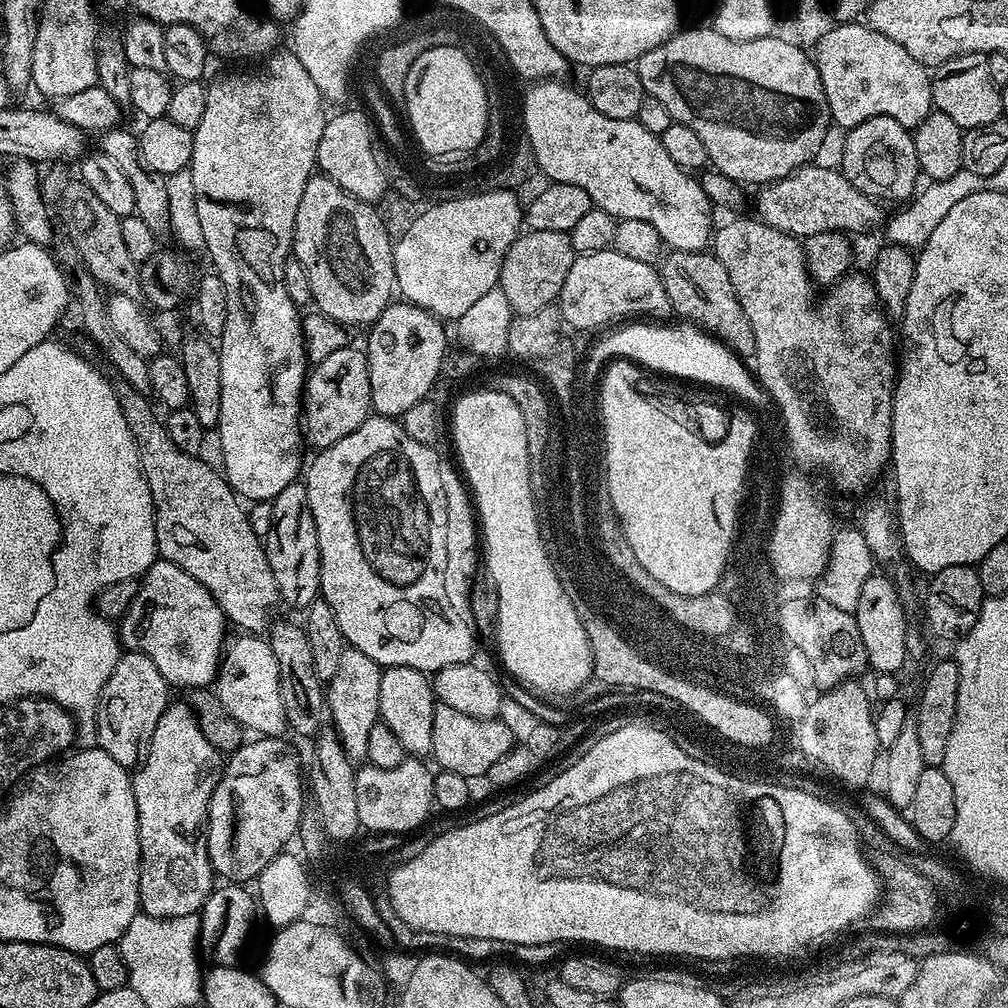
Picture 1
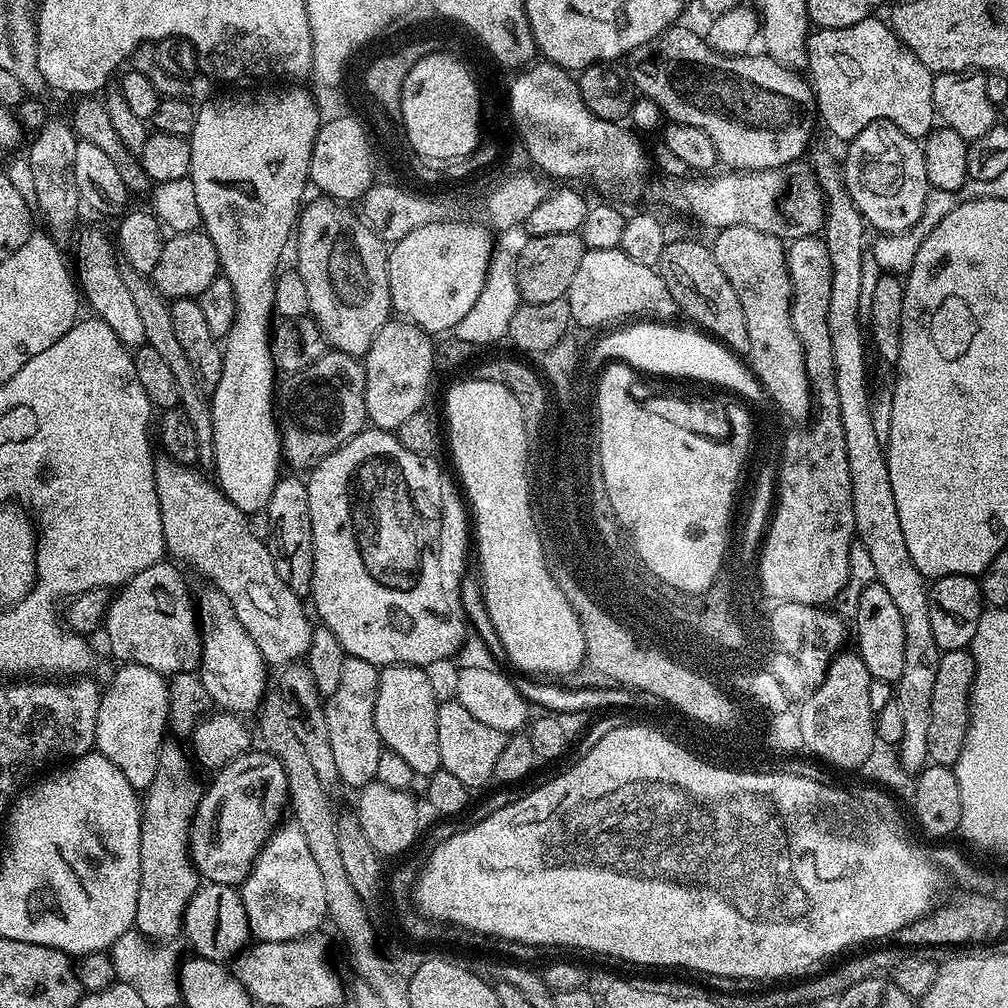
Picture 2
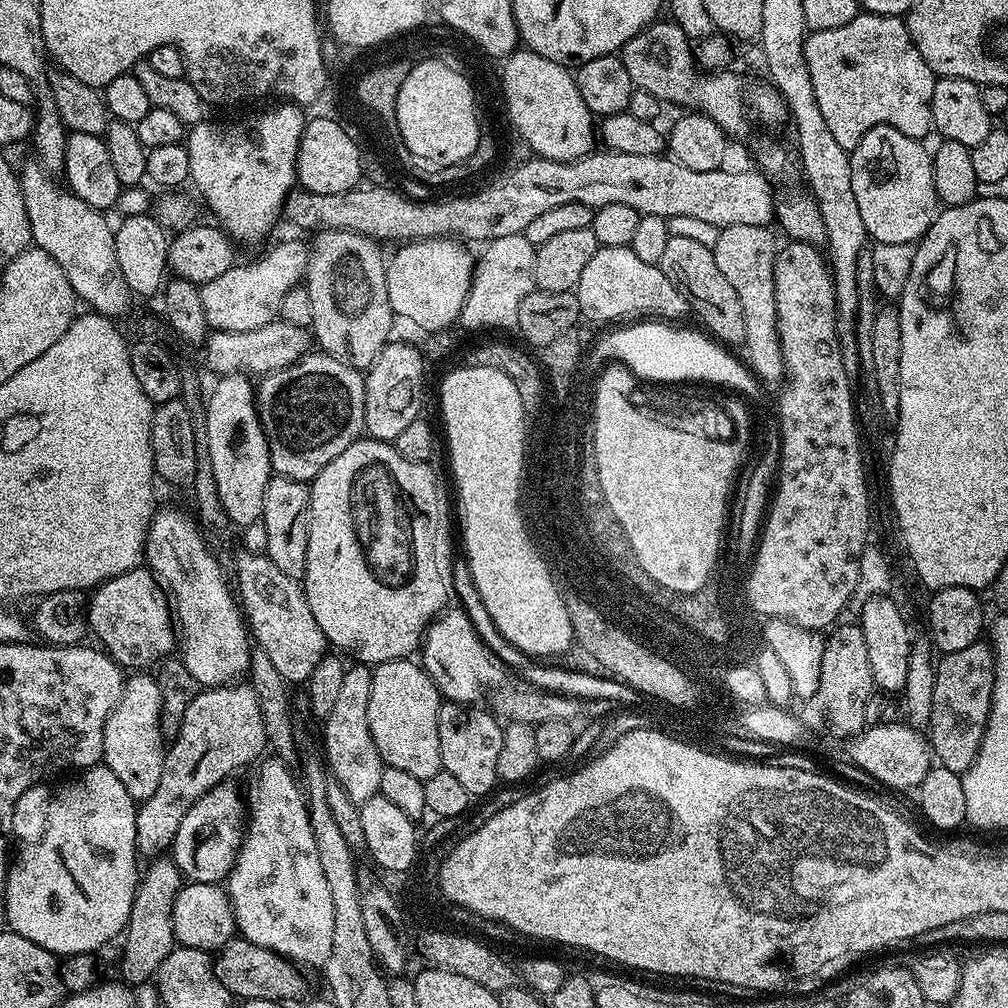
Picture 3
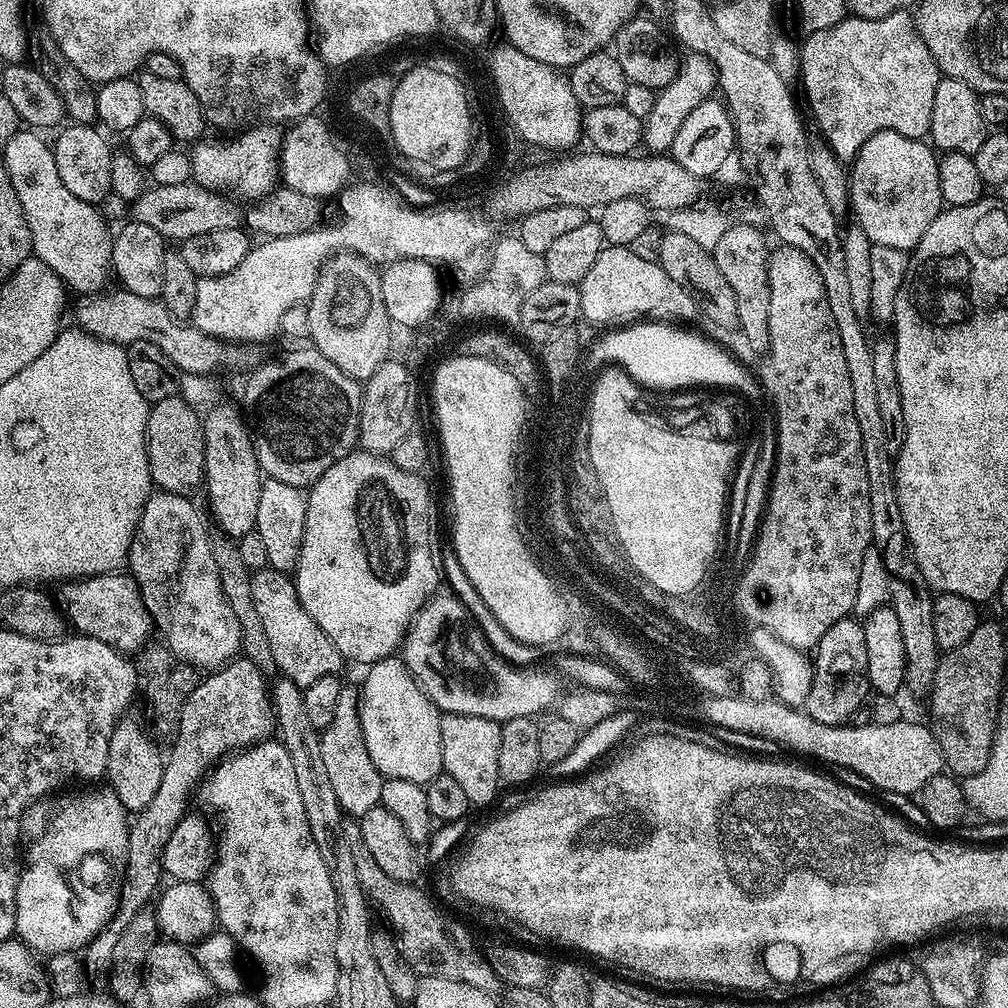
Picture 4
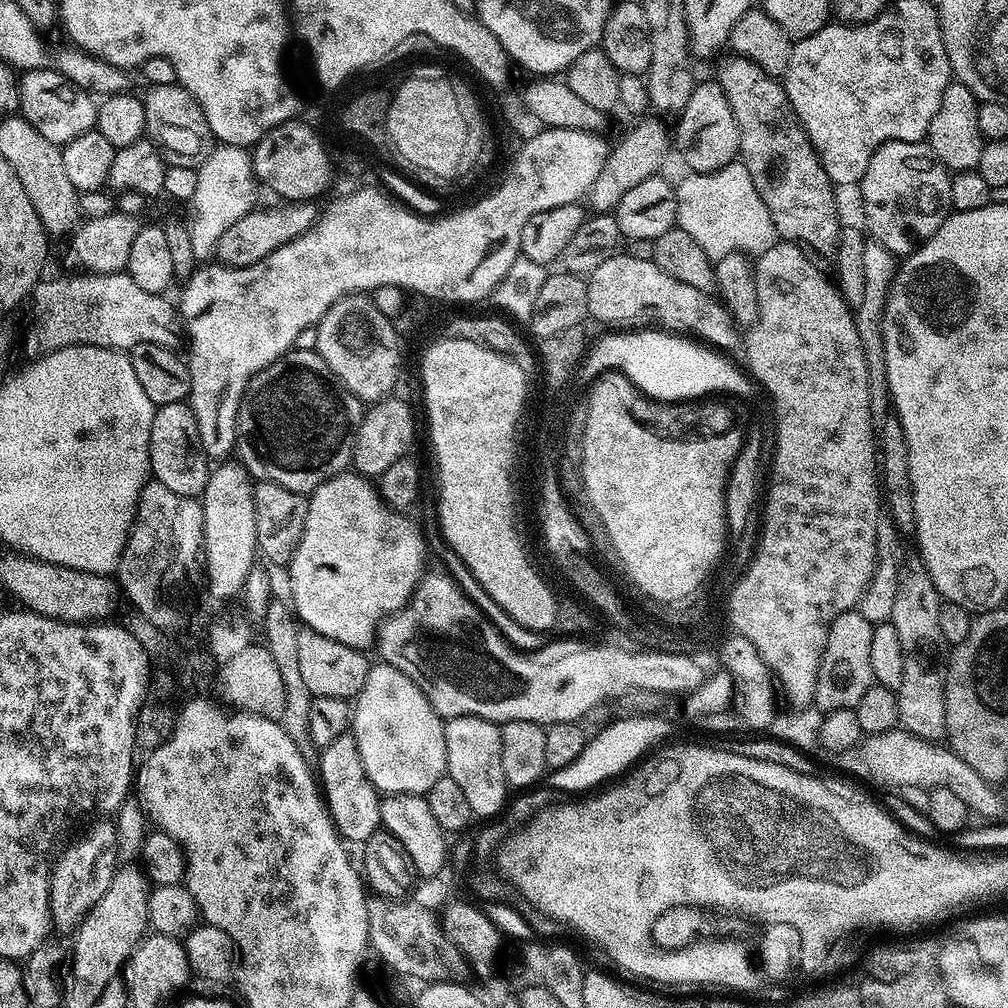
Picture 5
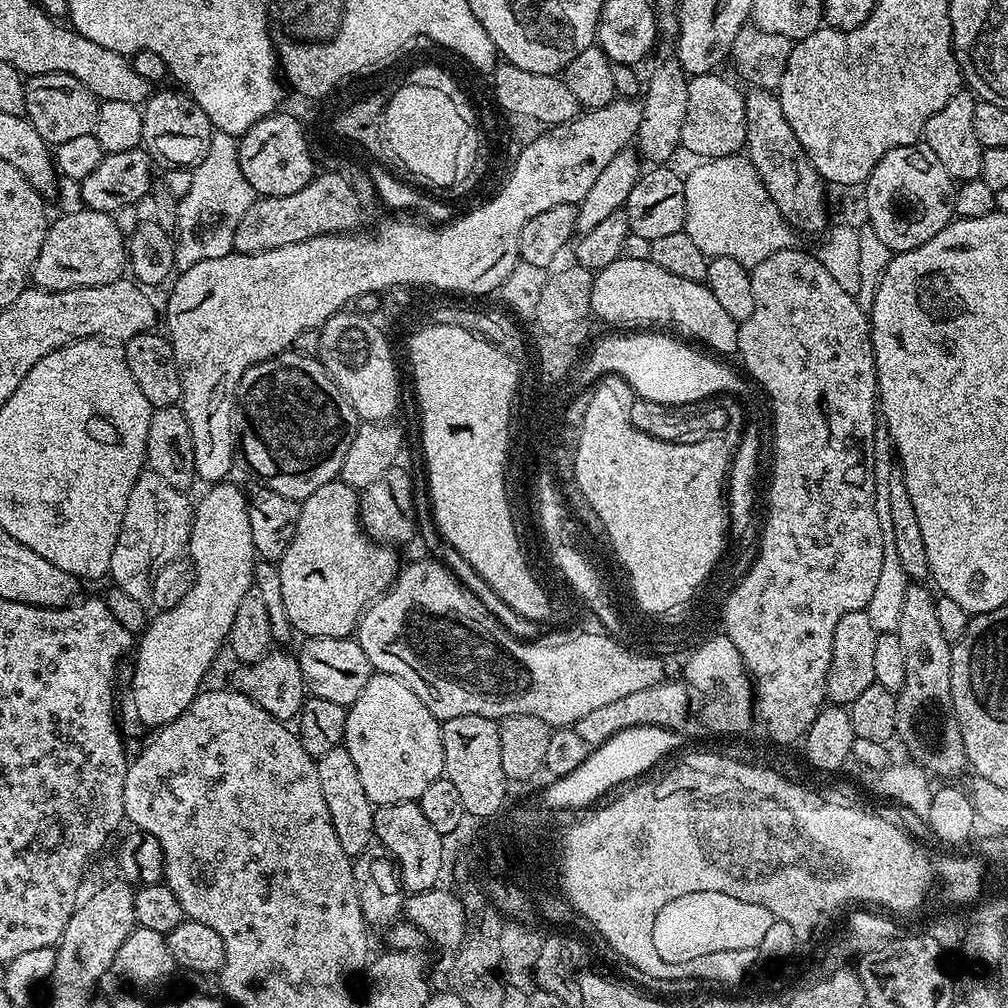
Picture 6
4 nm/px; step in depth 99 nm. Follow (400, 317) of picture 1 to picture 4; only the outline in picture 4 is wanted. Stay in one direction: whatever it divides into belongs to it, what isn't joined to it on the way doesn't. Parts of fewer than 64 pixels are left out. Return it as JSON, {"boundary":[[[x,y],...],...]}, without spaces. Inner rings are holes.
{"boundary":[[[395,358],[389,359],[366,381],[360,397],[359,447],[376,456],[388,456],[410,434],[416,424],[416,392],[408,381],[408,372]]]}

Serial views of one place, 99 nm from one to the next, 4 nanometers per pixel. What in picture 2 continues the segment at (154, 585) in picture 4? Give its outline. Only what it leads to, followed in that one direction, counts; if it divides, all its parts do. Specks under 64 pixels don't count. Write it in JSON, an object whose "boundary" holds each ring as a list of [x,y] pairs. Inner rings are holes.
{"boundary":[[[211,586],[205,588],[205,592],[198,596],[198,620],[207,629],[202,640],[202,659],[198,669],[200,681],[206,686],[213,705],[233,714],[255,713],[263,704],[265,695],[270,688],[270,685],[268,685],[269,665],[266,663],[263,654],[258,650],[258,646],[254,646],[254,638],[250,638],[250,634],[242,626],[242,622],[238,622],[232,604],[217,588]]]}

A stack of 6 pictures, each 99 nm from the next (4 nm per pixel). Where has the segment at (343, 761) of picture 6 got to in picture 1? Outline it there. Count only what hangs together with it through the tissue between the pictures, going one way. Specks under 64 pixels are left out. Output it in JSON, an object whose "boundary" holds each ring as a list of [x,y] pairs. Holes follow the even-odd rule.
{"boundary":[[[348,646],[342,654],[341,665],[338,666],[338,674],[334,674],[332,680],[326,684],[326,712],[330,717],[331,725],[340,735],[342,746],[346,754],[354,762],[364,762],[369,759],[372,750],[372,731],[380,720],[380,703],[378,702],[378,690],[382,687],[382,668],[374,662],[374,658],[366,658],[362,650]]]}

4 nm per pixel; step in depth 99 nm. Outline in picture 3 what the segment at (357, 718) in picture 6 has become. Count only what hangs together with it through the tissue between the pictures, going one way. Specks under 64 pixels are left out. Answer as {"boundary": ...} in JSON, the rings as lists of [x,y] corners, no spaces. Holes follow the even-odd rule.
{"boundary":[[[415,659],[391,660],[372,668],[368,711],[370,734],[374,738],[374,746],[378,746],[378,754],[387,767],[406,770],[406,774],[414,774],[414,778],[422,781],[434,778],[434,774],[442,770],[442,750],[438,750],[438,710],[441,703],[440,692]]]}

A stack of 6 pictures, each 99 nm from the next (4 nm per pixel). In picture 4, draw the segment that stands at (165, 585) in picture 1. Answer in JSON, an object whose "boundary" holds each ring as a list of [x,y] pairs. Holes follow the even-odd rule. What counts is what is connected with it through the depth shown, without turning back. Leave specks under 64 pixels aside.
{"boundary":[[[107,572],[105,576],[85,576],[61,583],[58,608],[67,623],[76,627],[73,629],[79,635],[98,638],[120,652],[135,654],[149,643],[148,631],[151,633],[154,625],[142,602],[136,581],[131,575],[120,575]]]}

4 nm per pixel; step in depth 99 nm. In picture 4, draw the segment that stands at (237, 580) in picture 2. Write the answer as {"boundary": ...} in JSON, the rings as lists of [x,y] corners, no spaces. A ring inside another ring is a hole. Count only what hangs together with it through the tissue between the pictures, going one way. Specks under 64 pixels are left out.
{"boundary":[[[270,567],[257,571],[252,578],[252,593],[258,606],[258,618],[262,618],[266,638],[270,638],[270,650],[274,654],[276,667],[287,679],[305,689],[318,682],[318,678],[337,675],[341,671],[339,668],[345,667],[344,657],[334,642],[330,642],[322,626],[318,626],[318,622],[314,622],[314,618],[310,618],[301,606],[296,585],[285,573],[276,572]]]}

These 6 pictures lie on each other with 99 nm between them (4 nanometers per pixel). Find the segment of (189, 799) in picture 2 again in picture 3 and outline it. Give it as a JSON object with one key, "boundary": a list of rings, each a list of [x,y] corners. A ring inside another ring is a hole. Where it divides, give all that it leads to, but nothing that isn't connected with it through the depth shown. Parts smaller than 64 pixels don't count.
{"boundary":[[[156,858],[148,869],[143,869],[138,880],[138,891],[134,906],[130,910],[128,927],[122,933],[122,959],[118,970],[129,985],[144,984],[155,977],[158,966],[166,954],[170,954],[176,944],[176,935],[172,929],[172,910],[174,898],[181,890],[182,877],[178,866],[171,858]]]}

